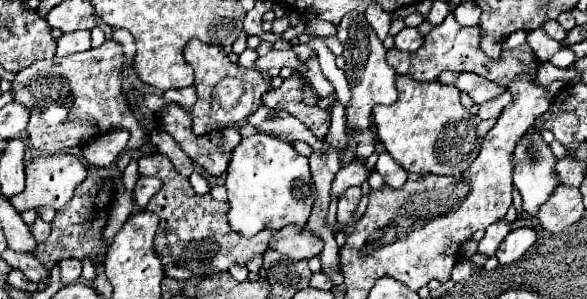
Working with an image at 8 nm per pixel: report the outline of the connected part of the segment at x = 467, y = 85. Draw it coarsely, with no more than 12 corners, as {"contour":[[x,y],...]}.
{"contour":[[444,71],[438,81],[466,91],[476,105],[506,91],[474,73]]}

